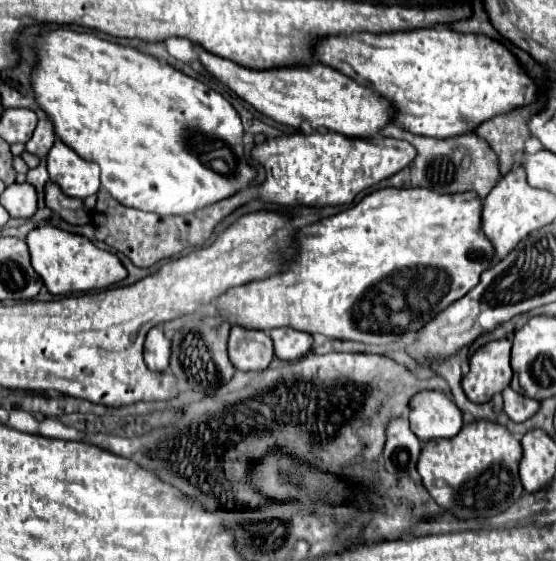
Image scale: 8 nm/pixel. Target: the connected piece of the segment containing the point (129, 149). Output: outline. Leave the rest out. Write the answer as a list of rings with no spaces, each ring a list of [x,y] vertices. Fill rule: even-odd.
[[[63,27],[39,33],[33,51],[35,69],[31,73],[31,89],[37,105],[53,121],[55,135],[67,147],[85,161],[101,167],[101,191],[111,193],[125,207],[159,215],[185,215],[231,197],[255,177],[243,151],[239,113],[205,83],[133,47]]]

